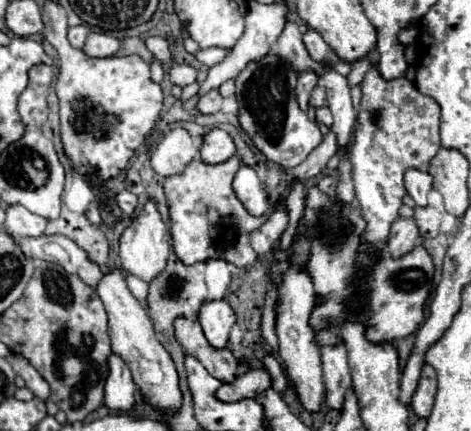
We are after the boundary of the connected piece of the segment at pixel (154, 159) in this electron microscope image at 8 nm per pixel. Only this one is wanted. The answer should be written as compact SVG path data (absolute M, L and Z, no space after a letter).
M173 129L155 147L155 151L151 155L151 167L161 177L177 175L187 167L189 161L193 161L197 157L197 153L199 151L195 149L189 131Z

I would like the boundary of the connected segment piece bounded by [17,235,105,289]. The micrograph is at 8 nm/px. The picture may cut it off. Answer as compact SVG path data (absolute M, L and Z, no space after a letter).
M61 235L21 237L17 239L17 245L21 245L25 257L55 261L67 273L79 275L93 289L97 287L97 281L101 281L101 277L105 275L105 271L99 265L93 265L93 261L89 261L89 255L75 241L69 241L69 237Z

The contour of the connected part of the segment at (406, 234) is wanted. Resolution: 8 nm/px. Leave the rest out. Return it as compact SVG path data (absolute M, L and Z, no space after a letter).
M397 219L391 227L391 235L387 241L387 253L391 257L403 257L415 245L419 245L419 229L413 219Z

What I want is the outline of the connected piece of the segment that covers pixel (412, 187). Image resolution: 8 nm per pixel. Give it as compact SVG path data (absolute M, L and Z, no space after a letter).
M409 169L405 173L405 187L407 187L407 193L413 197L413 201L419 207L425 207L427 205L427 193L431 189L431 175L417 171L417 169Z

